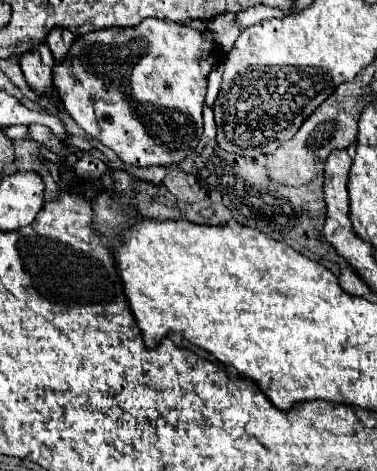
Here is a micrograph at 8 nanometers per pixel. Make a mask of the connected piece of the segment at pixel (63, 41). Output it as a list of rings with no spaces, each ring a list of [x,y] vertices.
[[[52,30],[48,38],[48,48],[52,50],[52,56],[56,62],[64,62],[68,56],[70,46],[74,44],[74,34],[70,30]]]

